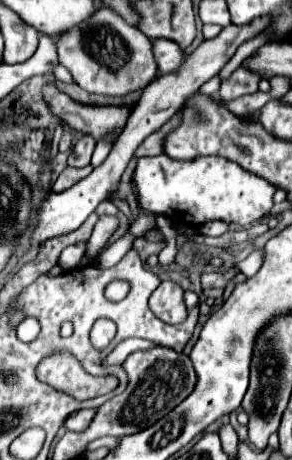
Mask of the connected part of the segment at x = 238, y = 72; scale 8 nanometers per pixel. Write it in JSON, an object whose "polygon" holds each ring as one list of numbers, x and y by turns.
{"polygon":[[237,67,233,71,233,75,229,79,225,79,221,83,221,99,223,101,231,101,237,99,241,95,249,95,259,90,259,81,263,77,261,75,251,75,251,71,247,71,247,67]]}

